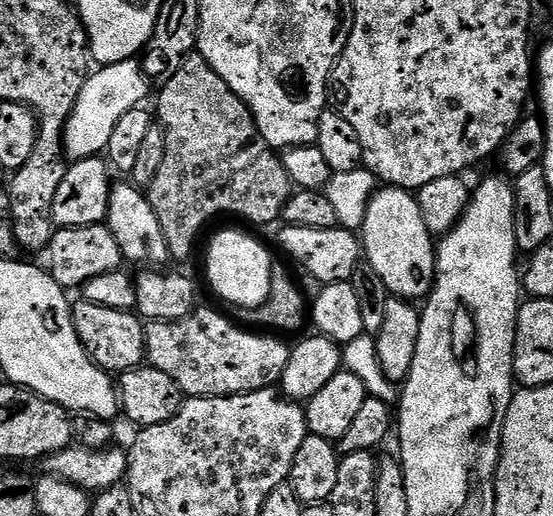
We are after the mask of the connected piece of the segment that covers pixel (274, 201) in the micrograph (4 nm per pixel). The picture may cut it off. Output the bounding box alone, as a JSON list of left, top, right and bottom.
[145,55,293,262]

